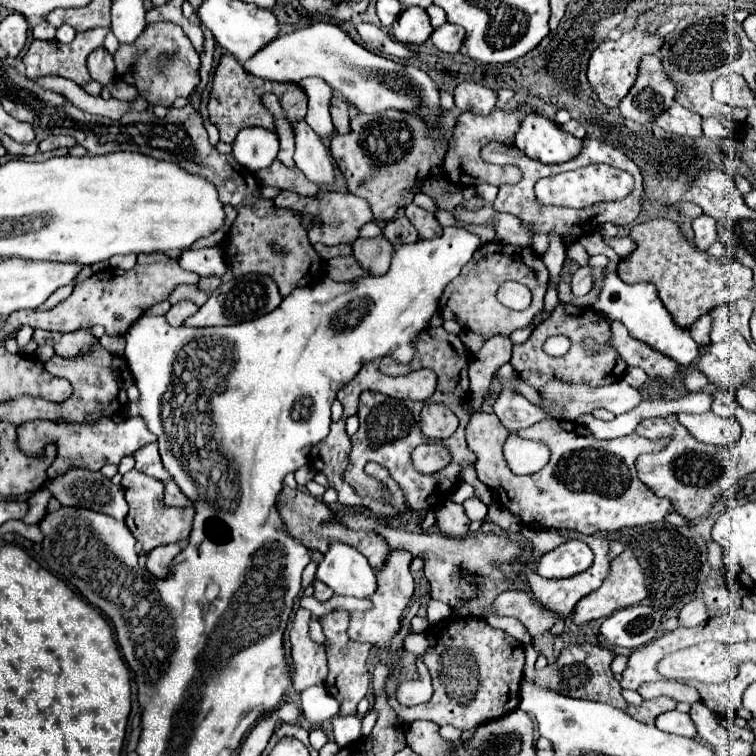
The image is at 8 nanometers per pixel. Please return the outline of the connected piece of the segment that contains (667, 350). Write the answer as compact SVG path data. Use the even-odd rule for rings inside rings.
M608 273L602 287L600 287L598 301L592 307L596 311L600 311L600 315L606 317L608 321L620 321L634 339L650 345L652 349L664 353L666 357L678 361L680 365L690 365L698 357L698 345L690 337L688 329L680 329L672 321L670 313L664 309L662 301L658 299L656 289L648 283L628 285L616 273Z

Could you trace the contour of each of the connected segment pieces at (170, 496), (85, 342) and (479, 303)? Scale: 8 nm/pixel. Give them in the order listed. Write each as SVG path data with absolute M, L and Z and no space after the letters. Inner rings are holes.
M170 479L170 481L166 483L164 501L166 501L166 505L172 505L172 507L188 507L188 505L192 505L192 501L180 491L180 487L176 485L174 479Z
M36 329L36 343L42 345L52 345L56 355L60 357L78 357L84 351L88 351L94 343L96 337L92 335L92 329L80 329L74 333L50 333L44 329Z
M498 241L482 245L470 263L462 269L462 273L446 285L442 297L440 297L440 315L442 319L454 319L462 325L462 329L474 331L486 339L494 335L508 337L516 329L528 327L538 313L542 313L542 301L544 293L548 289L548 269L542 263L542 257L538 257L532 249L512 247ZM504 281L518 281L526 285L532 291L532 303L524 311L512 311L504 307L496 299L496 291Z

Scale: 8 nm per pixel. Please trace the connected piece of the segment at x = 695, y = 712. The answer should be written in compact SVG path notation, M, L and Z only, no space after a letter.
M694 703L692 709L690 709L690 715L692 715L692 719L694 719L696 727L698 727L698 737L702 741L706 741L708 745L716 745L716 741L724 741L724 739L716 739L716 735L724 737L726 731L714 721L712 711L708 711L704 703Z

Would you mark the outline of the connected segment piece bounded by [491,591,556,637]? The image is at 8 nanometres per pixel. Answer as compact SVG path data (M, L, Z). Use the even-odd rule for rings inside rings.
M505 591L495 598L492 610L493 607L501 616L516 617L522 621L532 637L542 635L556 623L556 617L548 613L548 609L540 609L540 605L536 605L526 591Z

